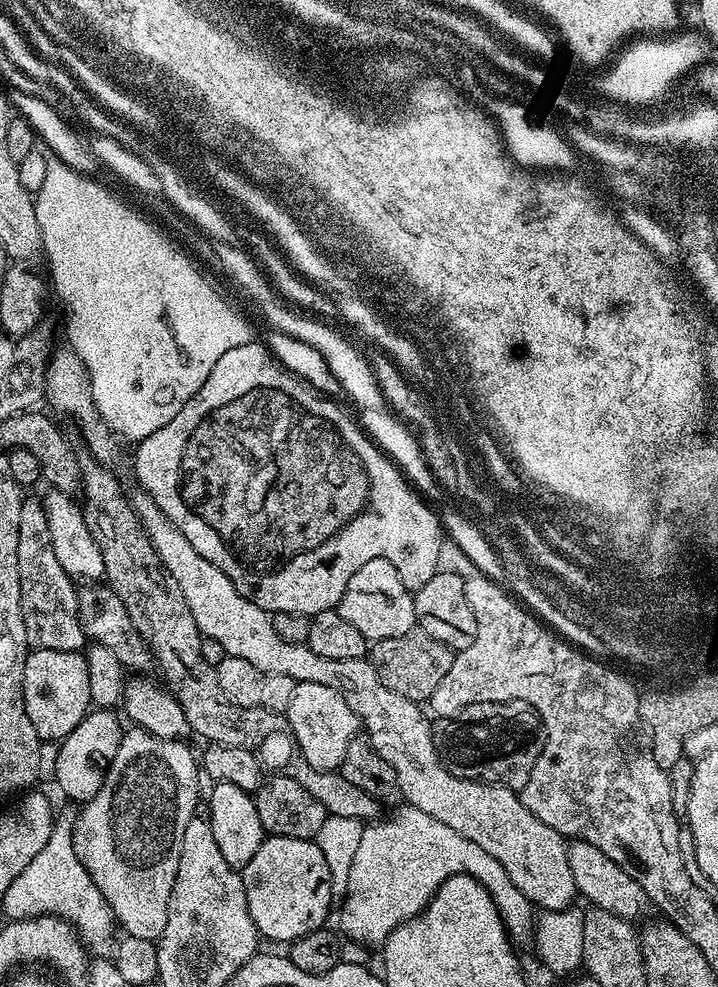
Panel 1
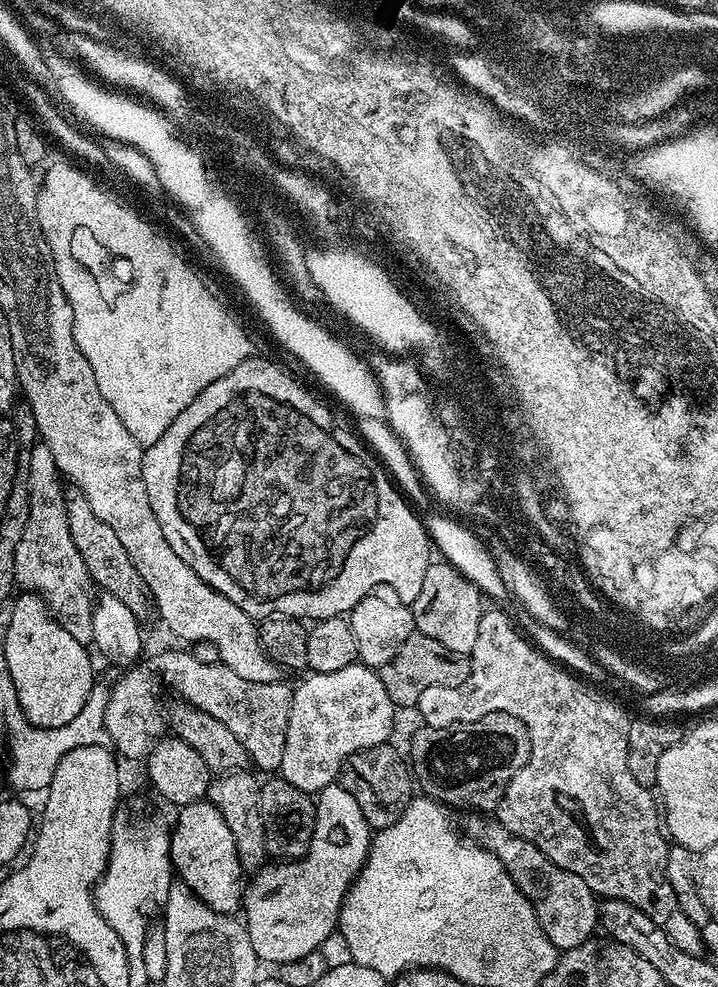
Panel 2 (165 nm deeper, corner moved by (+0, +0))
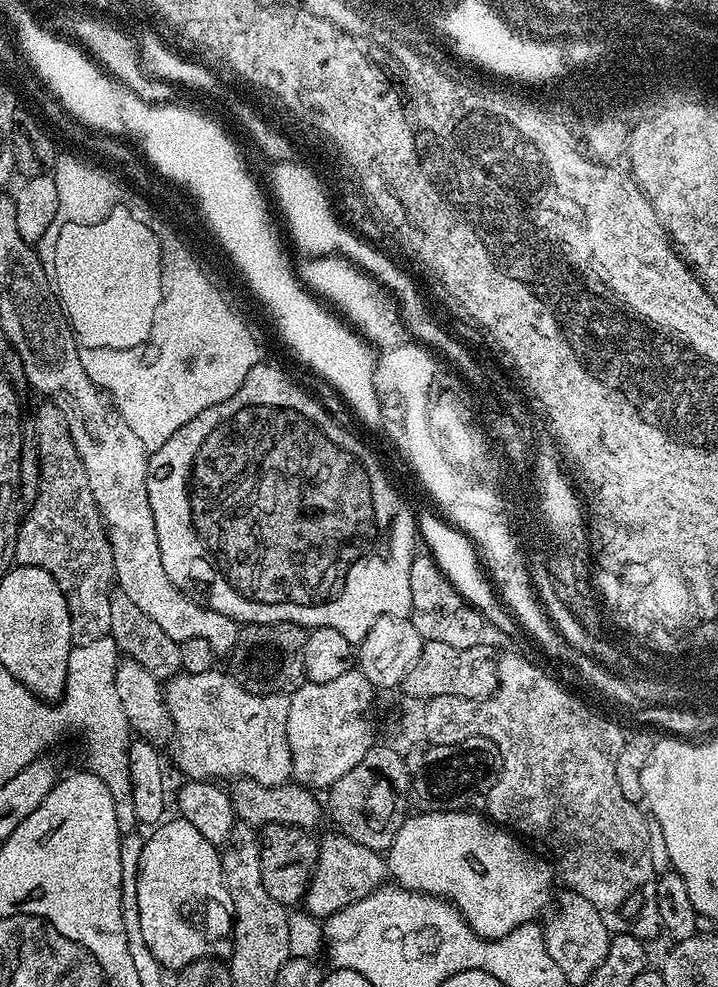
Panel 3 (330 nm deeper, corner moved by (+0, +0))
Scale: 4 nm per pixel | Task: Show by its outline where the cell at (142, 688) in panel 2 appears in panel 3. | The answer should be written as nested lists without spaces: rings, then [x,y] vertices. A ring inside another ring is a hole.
[[[213,670],[206,674],[190,674],[189,672],[181,671],[179,674],[167,681],[166,691],[164,693],[164,702],[168,705],[168,713],[172,719],[174,729],[174,745],[172,756],[176,759],[176,764],[185,772],[185,777],[188,780],[206,780],[209,782],[215,781],[215,776],[232,776],[231,778],[243,778],[245,780],[253,780],[254,782],[262,782],[266,786],[278,786],[279,784],[289,783],[292,775],[292,759],[290,758],[290,746],[286,738],[286,718],[288,717],[288,696],[278,694],[254,694],[248,692],[237,682],[233,680],[227,671]]]

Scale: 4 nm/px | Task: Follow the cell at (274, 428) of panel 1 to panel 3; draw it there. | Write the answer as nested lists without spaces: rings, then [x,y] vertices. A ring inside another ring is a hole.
[[[268,363],[256,364],[254,370],[250,370],[250,374],[246,374],[246,382],[242,382],[240,389],[234,394],[230,394],[230,398],[226,398],[226,402],[218,402],[218,406],[210,406],[210,410],[202,410],[202,414],[198,414],[198,418],[190,418],[190,422],[186,422],[186,426],[182,426],[182,430],[175,432],[163,446],[155,449],[149,455],[148,469],[146,470],[146,494],[150,498],[150,510],[154,514],[154,530],[158,534],[158,550],[162,554],[162,570],[166,570],[166,578],[170,578],[170,582],[184,595],[191,596],[198,604],[213,608],[218,614],[226,614],[241,625],[290,622],[291,624],[300,624],[305,630],[329,628],[330,630],[338,630],[338,634],[342,634],[342,638],[346,638],[353,646],[358,646],[364,641],[366,634],[370,634],[370,626],[374,626],[374,622],[378,622],[378,618],[383,616],[411,617],[410,566],[418,555],[417,517],[413,510],[411,512],[404,505],[403,498],[396,493],[395,486],[388,481],[387,474],[380,469],[380,464],[372,457],[371,450],[358,437],[351,436],[351,431],[347,427],[332,420],[331,414],[321,406],[315,395],[307,396],[282,369],[275,368],[274,365]]]

